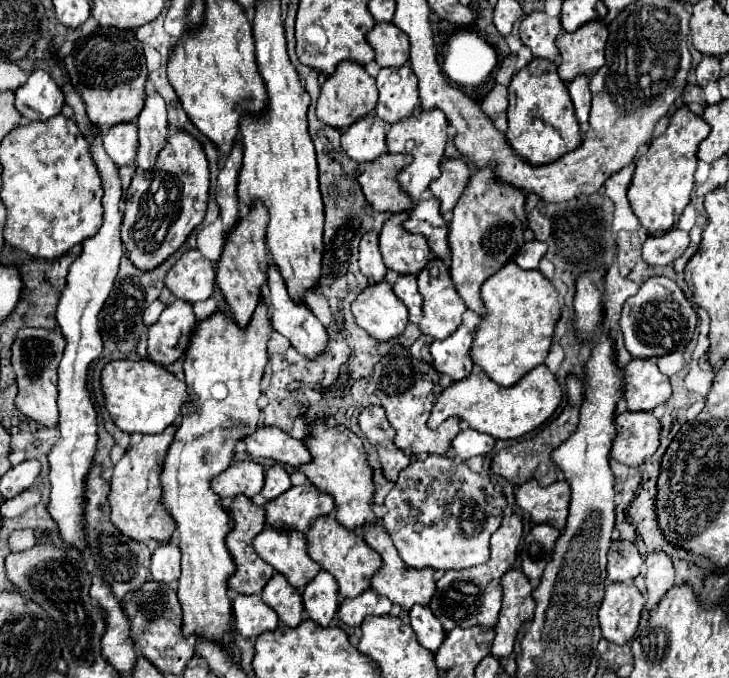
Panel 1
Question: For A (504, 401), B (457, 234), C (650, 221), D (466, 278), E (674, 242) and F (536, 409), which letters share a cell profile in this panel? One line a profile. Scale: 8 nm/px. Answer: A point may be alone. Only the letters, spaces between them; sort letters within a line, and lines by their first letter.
A F
B D
C
E

